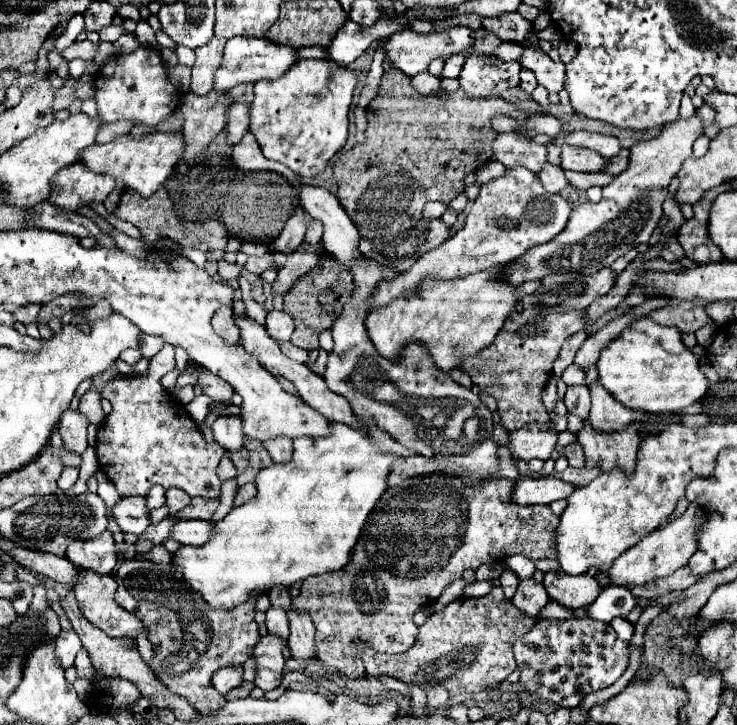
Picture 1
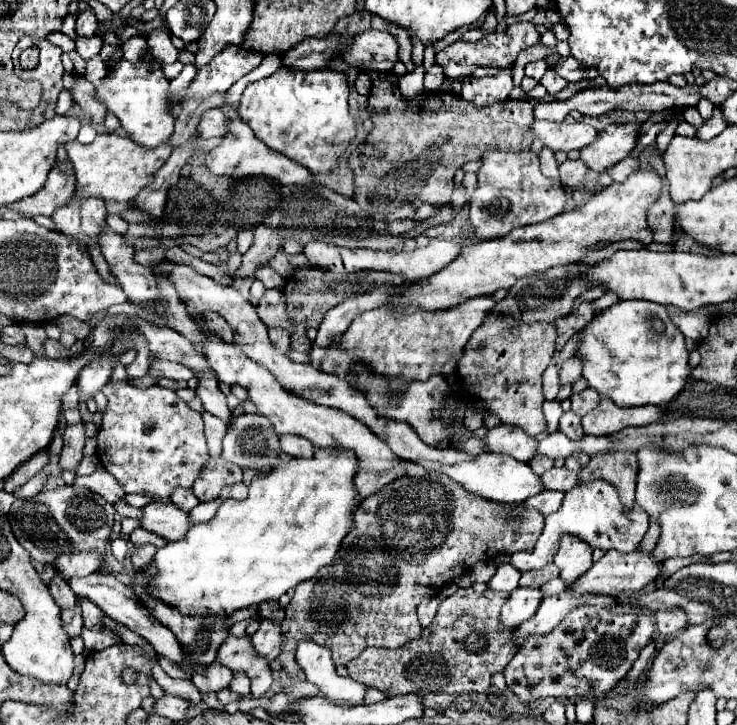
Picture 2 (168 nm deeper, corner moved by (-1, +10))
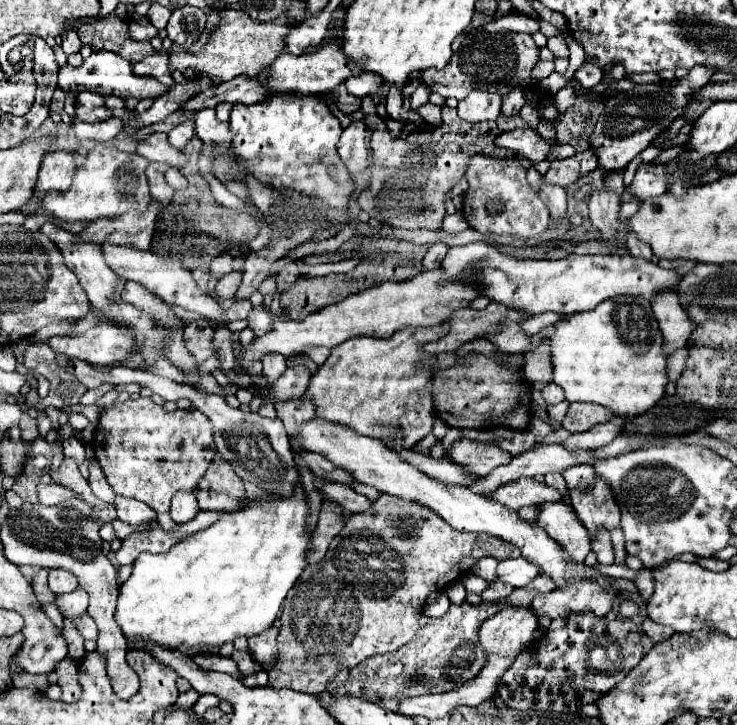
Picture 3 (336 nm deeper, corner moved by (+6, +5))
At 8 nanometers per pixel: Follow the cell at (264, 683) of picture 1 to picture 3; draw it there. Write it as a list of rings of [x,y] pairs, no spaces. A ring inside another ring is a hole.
[[[200,653],[194,657],[194,663],[204,669],[204,671],[220,671],[220,673],[228,673],[236,679],[242,679],[240,677],[240,671],[236,667],[236,663],[232,659],[226,659],[226,657],[220,657],[220,655],[206,655],[206,653]]]

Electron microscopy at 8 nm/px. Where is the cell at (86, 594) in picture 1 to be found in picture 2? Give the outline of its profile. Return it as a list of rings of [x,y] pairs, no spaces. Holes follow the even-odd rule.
[[[81,598],[79,606],[83,610],[83,622],[85,628],[89,630],[103,630],[103,612],[99,606],[93,606],[93,602],[89,602],[89,598]]]

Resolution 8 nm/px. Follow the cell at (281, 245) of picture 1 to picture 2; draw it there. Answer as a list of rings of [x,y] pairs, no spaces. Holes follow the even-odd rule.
[[[261,224],[259,228],[253,230],[253,234],[255,234],[255,240],[251,248],[243,254],[243,262],[237,270],[237,276],[251,276],[259,264],[273,258],[277,250],[283,246],[283,238],[281,238],[281,232],[277,232],[277,228]]]

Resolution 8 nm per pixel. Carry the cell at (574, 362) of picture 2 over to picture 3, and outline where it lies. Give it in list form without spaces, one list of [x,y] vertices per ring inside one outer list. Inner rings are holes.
[[[550,383],[542,389],[542,397],[548,405],[556,405],[556,403],[564,401],[564,391],[562,391],[562,387],[556,387],[554,383]]]

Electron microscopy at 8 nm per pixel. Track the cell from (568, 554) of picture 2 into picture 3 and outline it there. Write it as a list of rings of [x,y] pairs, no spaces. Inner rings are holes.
[[[564,501],[542,503],[540,513],[536,517],[536,525],[548,531],[548,535],[554,541],[562,543],[562,547],[566,549],[572,561],[582,563],[584,557],[588,555],[590,535],[586,527],[582,527],[578,517],[574,515],[574,509],[568,503]]]

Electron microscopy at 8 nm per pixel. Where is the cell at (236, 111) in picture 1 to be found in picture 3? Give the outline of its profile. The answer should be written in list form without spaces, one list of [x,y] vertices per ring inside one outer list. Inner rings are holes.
[[[192,119],[176,125],[176,127],[174,127],[172,131],[168,131],[166,135],[168,135],[168,139],[170,139],[170,143],[172,143],[174,147],[184,149],[186,143],[188,143],[188,141],[192,139],[192,135],[194,135],[194,123],[192,123]]]

